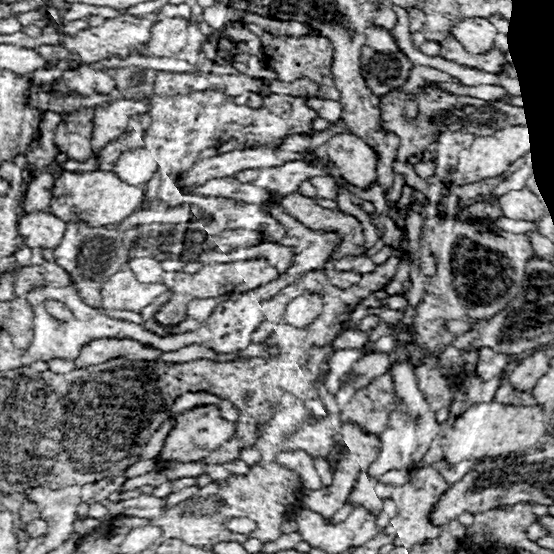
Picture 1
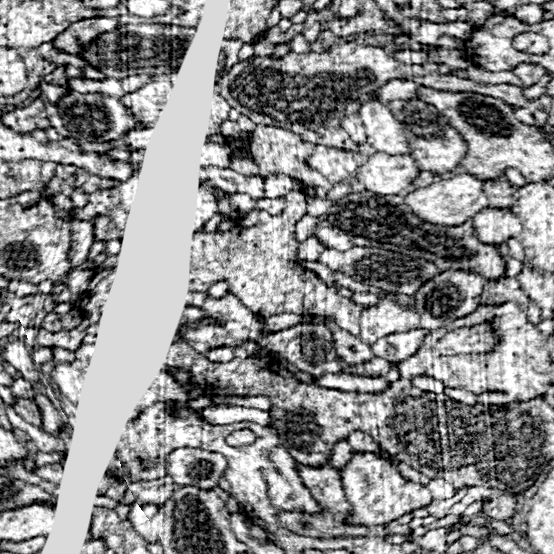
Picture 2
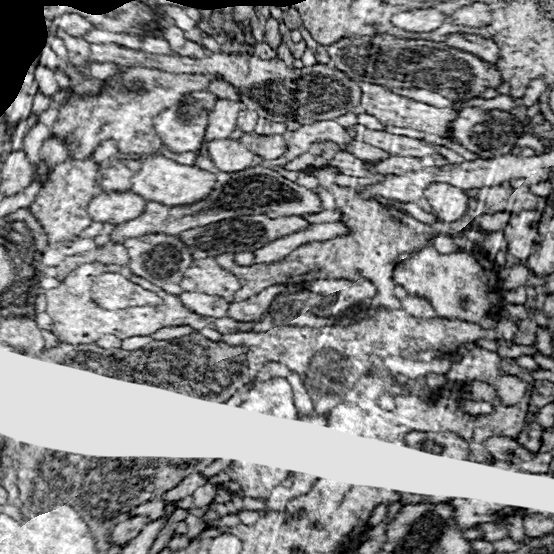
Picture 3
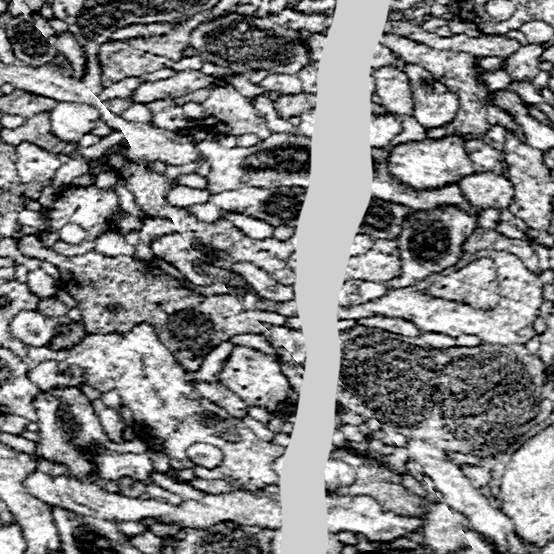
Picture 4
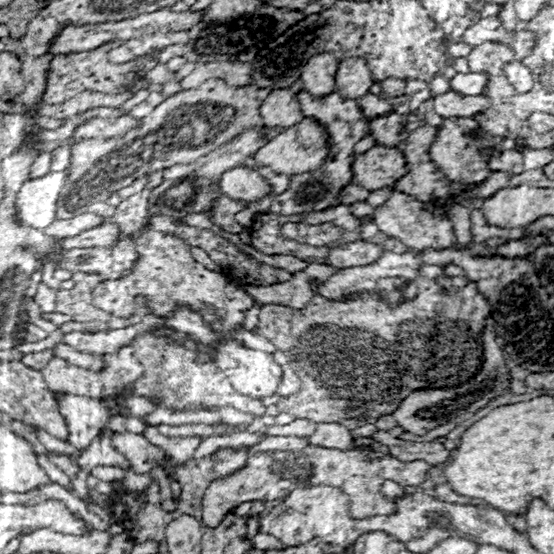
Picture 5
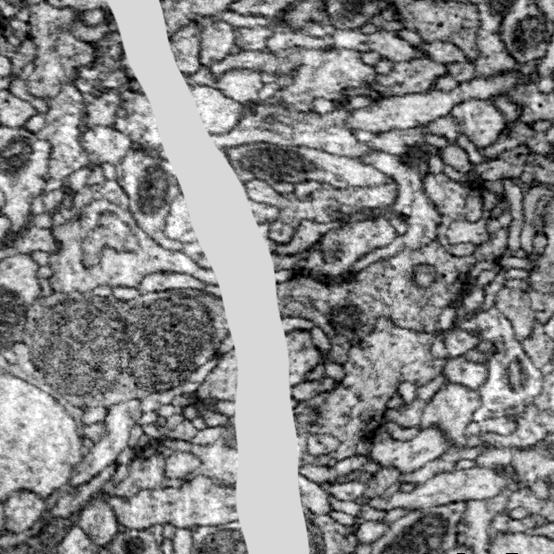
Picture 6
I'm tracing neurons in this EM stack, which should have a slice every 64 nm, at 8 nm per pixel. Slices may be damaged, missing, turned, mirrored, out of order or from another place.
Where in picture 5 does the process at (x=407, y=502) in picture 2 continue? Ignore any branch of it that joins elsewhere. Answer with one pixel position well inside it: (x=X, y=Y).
(x=256, y=374)

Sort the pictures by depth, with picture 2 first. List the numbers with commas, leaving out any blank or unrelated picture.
2, 3, 4, 6, 1, 5

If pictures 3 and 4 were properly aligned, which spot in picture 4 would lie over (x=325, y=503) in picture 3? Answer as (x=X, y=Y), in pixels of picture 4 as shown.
(x=176, y=399)

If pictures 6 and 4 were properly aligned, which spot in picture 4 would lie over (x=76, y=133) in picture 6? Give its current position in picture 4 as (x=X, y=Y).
(x=513, y=183)

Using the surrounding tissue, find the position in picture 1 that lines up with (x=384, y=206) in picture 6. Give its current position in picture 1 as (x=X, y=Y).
(x=260, y=246)

